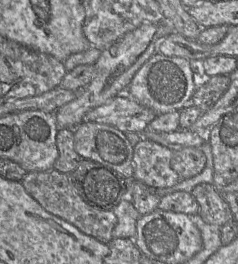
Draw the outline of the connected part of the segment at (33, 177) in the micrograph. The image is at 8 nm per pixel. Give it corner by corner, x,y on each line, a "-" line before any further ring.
54,168
46,171
32,171
25,174
21,183
25,190
49,213
73,224
81,232
102,243
109,245
113,239
117,216
112,210
102,210
86,203
71,183
68,174

